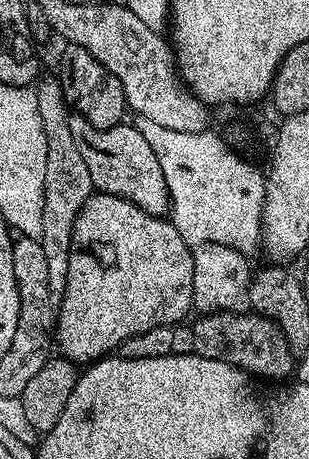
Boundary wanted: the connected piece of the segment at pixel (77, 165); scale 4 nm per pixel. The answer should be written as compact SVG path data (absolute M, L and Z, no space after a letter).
M58 76L45 77L34 86L37 111L41 114L41 127L45 127L47 148L45 204L42 211L42 235L39 240L42 243L45 260L48 262L49 289L52 296L59 297L62 296L65 283L68 282L73 225L81 207L90 199L93 186L89 179L89 167L85 159L81 159L81 150L77 148L77 139L73 139L73 131L69 131L72 110L63 98L63 89L59 85Z

